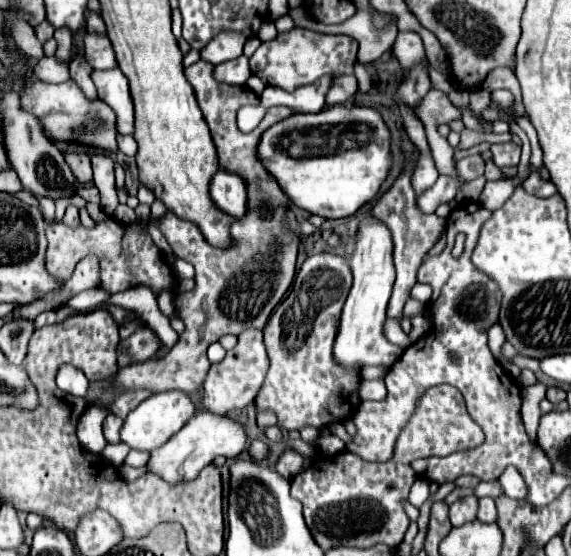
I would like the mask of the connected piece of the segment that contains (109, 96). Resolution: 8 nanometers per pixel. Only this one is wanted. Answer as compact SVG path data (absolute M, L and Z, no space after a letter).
M119 69L93 71L91 77L97 87L99 99L117 113L117 129L121 131L121 135L131 135L135 123L135 109L129 97L127 77Z

